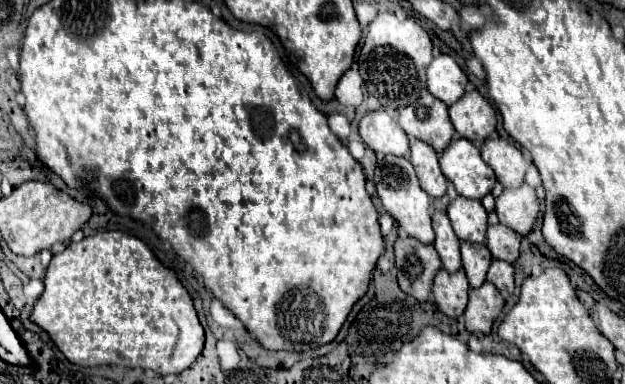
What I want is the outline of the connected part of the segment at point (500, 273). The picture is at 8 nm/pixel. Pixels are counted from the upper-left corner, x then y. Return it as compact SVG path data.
M492 259L492 265L488 269L488 281L496 285L496 289L504 295L510 297L514 293L514 269L510 263Z

